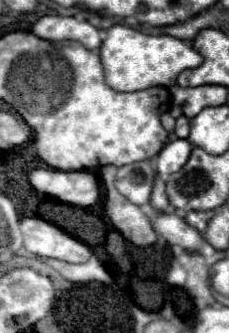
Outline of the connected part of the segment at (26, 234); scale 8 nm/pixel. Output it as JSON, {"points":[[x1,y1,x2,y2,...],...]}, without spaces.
{"points":[[25,217,21,221,21,233,25,239,25,249,39,257,53,257,67,263,85,263,93,251,61,231,57,225,47,223,41,217]]}

